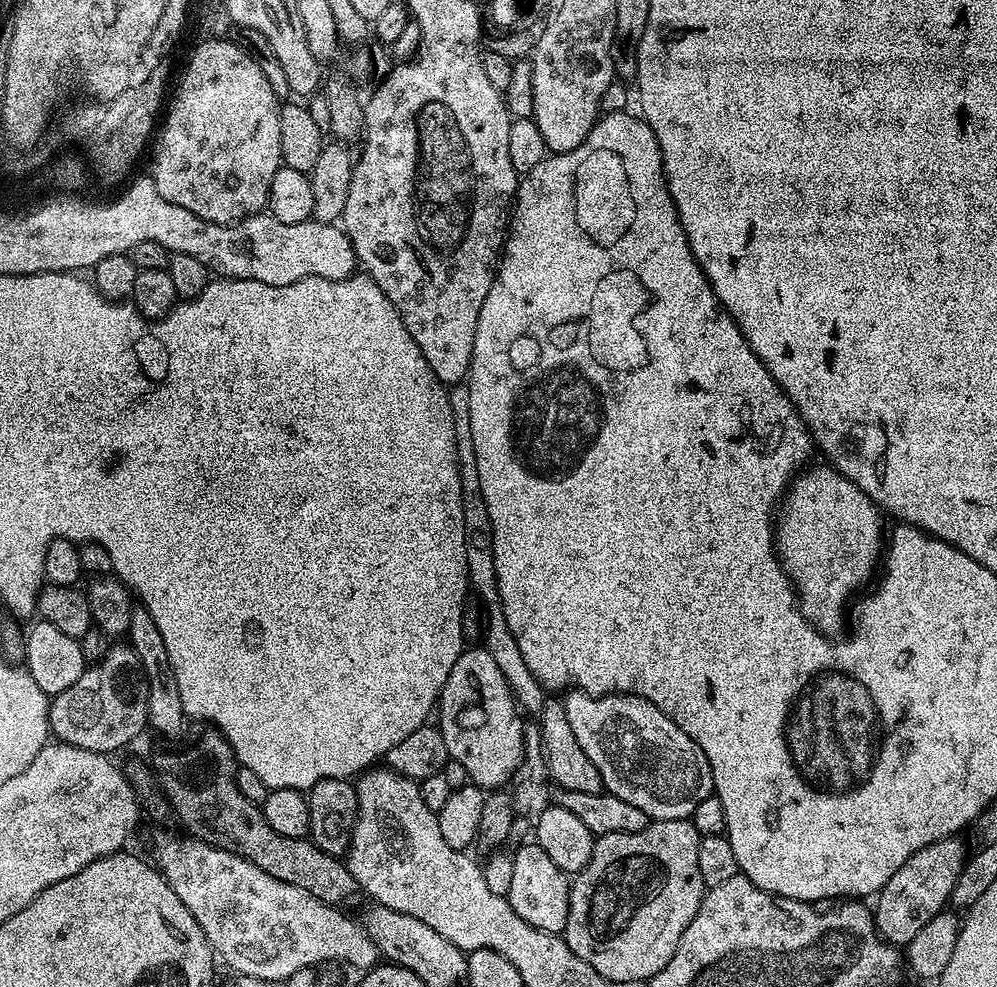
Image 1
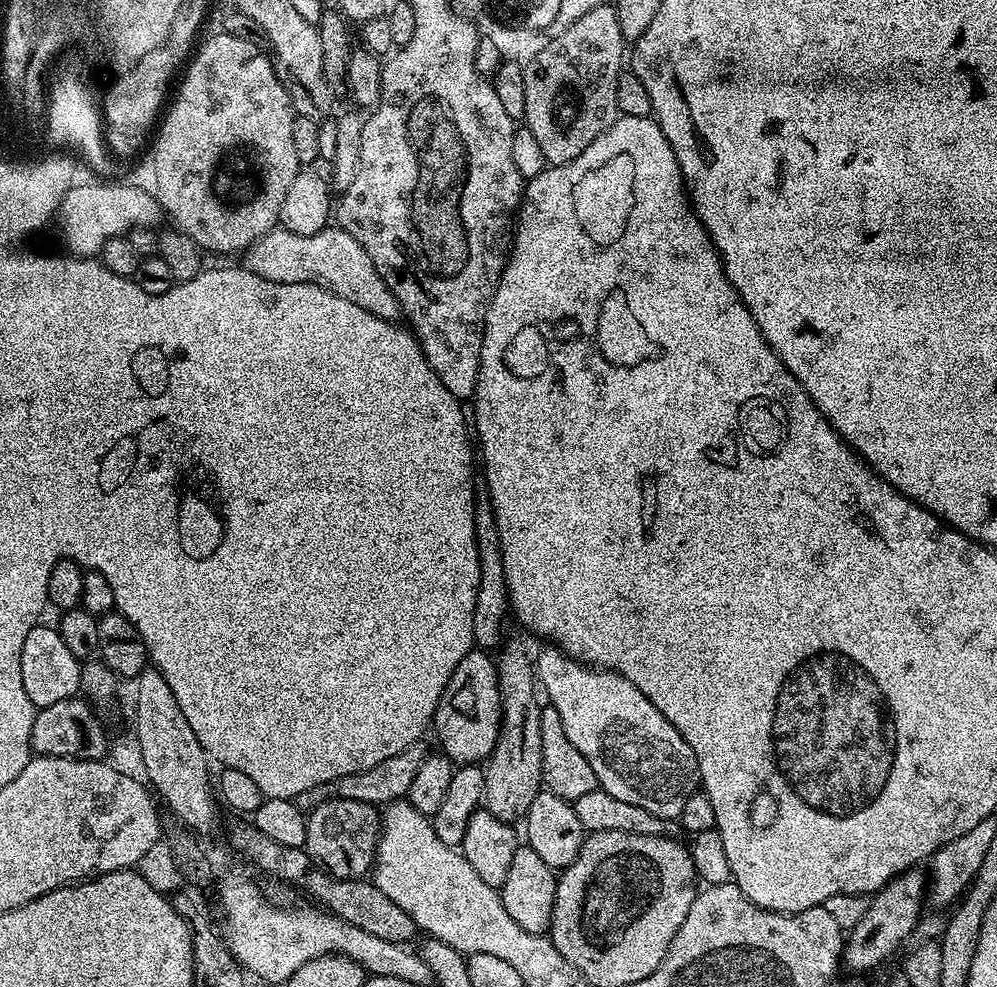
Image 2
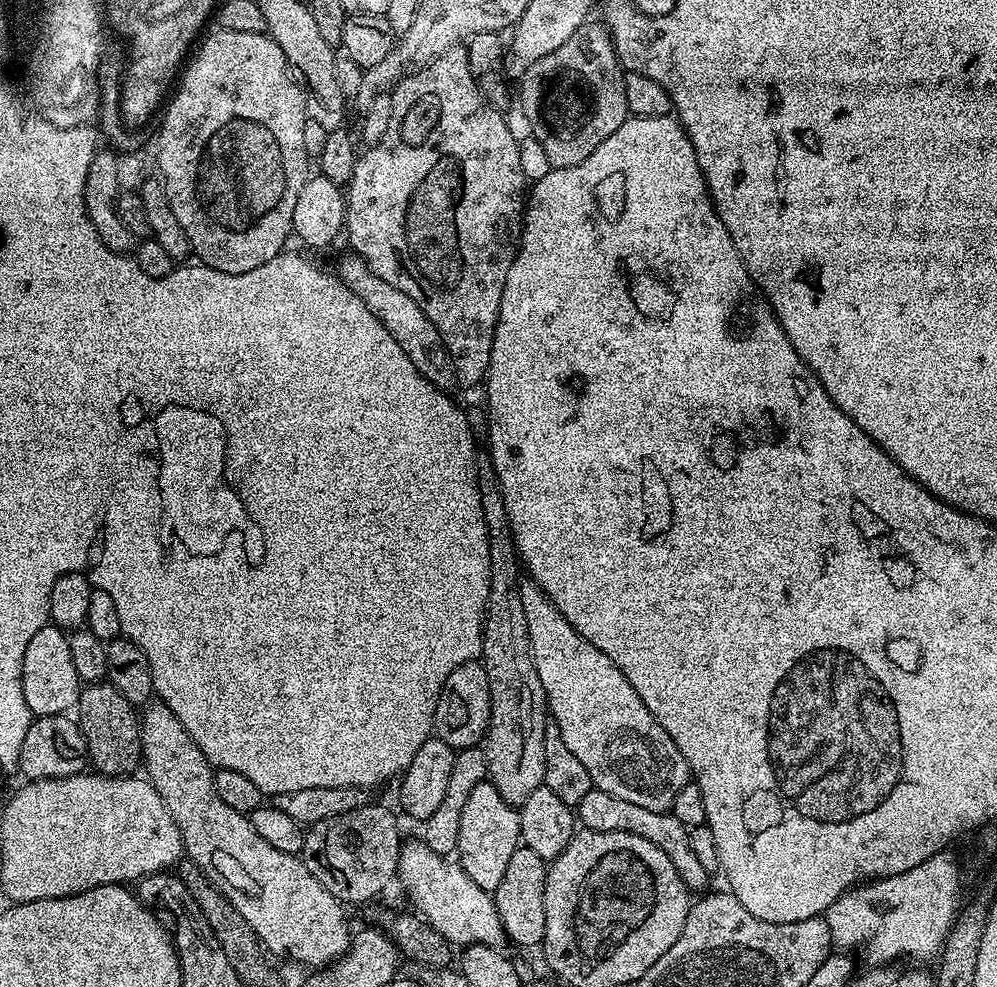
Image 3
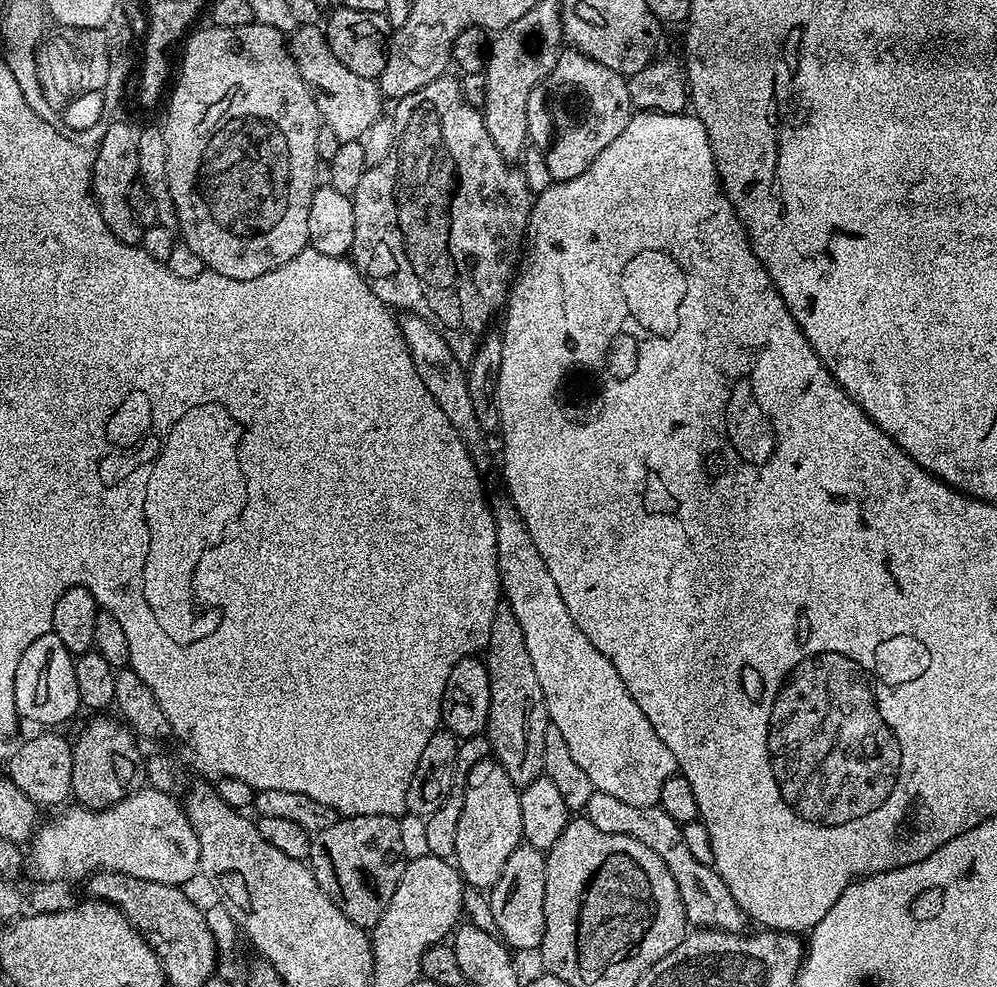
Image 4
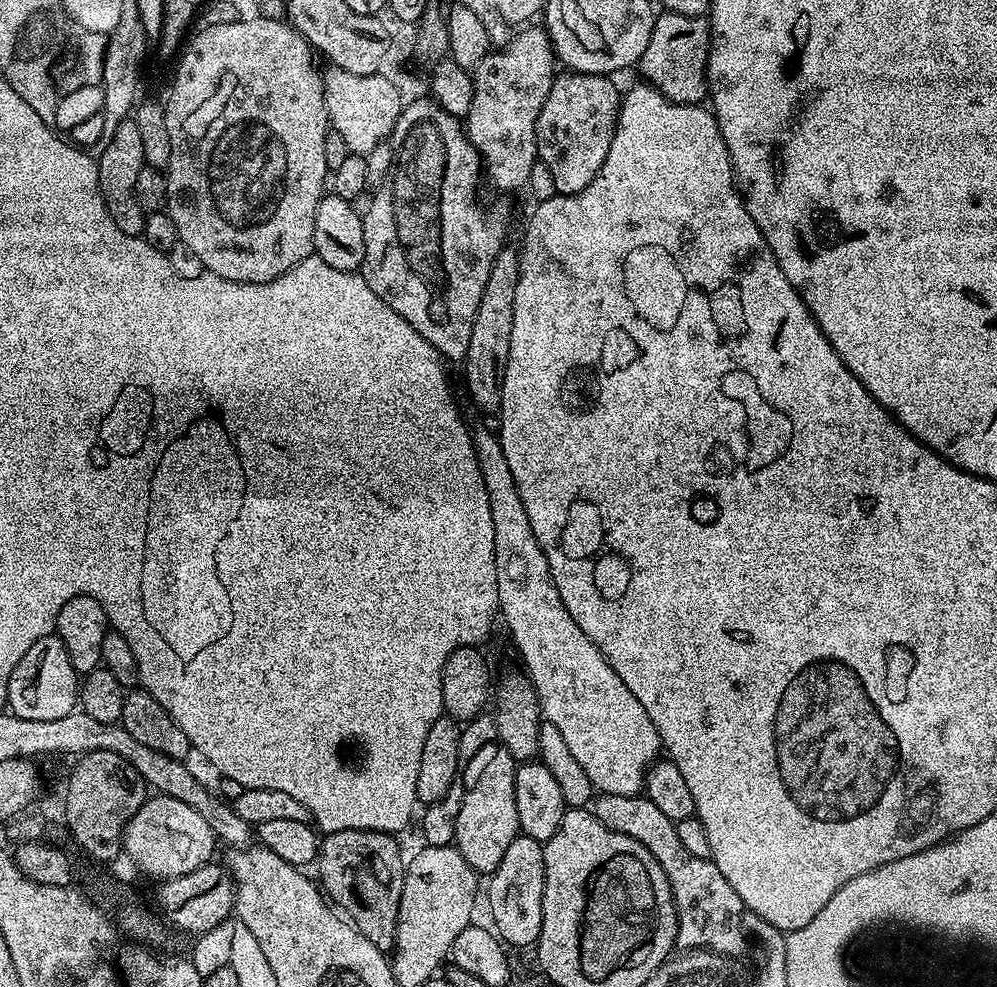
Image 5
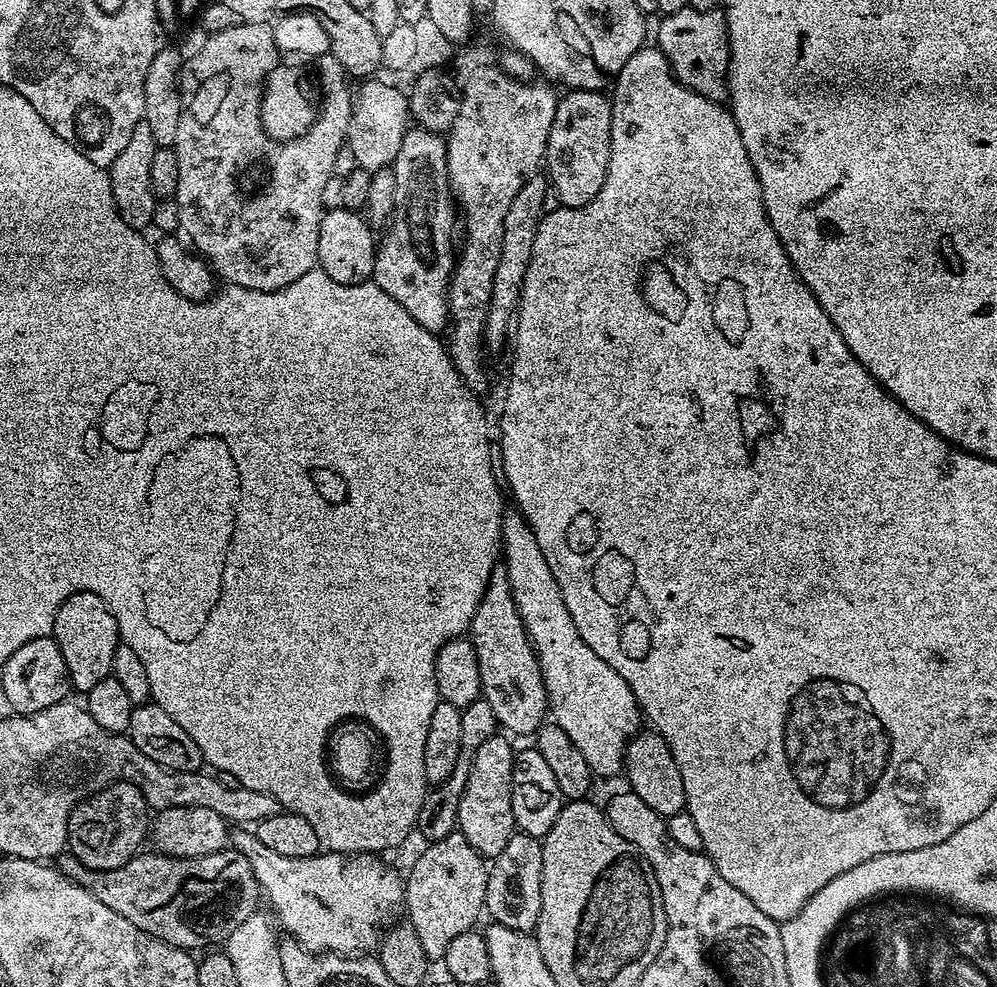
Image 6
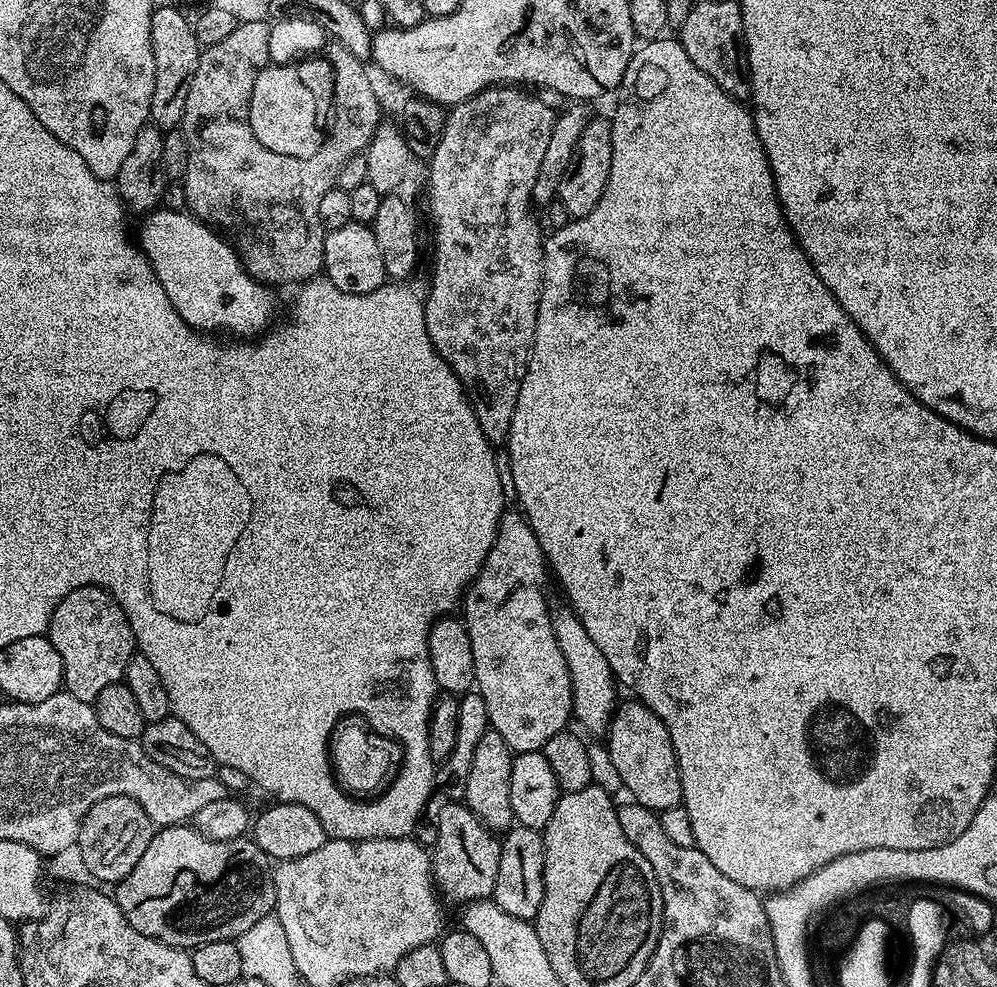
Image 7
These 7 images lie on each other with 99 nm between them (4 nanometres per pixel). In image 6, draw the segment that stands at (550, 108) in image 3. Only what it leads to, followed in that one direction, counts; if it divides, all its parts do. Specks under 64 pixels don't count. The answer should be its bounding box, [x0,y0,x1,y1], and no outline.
[544,88,612,208]

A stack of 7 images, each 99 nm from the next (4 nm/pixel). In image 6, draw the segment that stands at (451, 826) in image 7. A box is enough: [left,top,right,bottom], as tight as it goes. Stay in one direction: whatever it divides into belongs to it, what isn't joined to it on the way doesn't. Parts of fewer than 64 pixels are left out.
[404,831,489,962]

